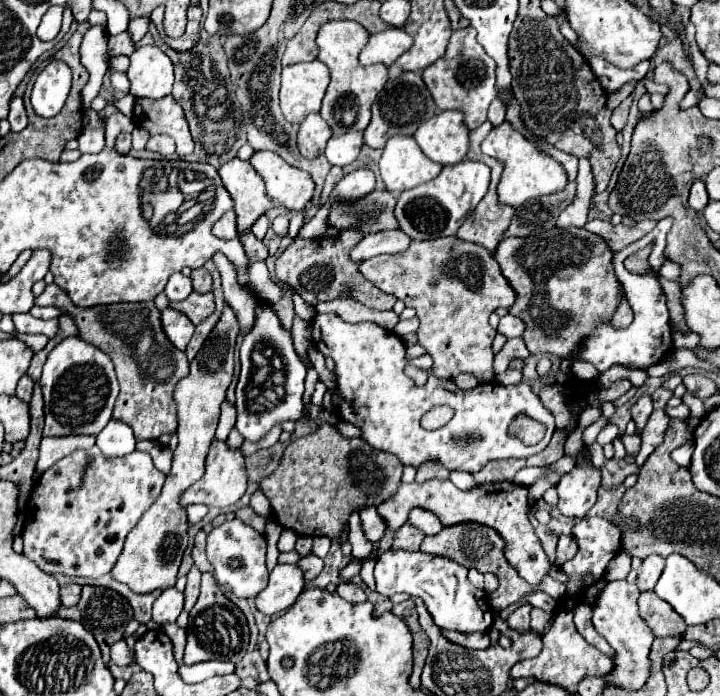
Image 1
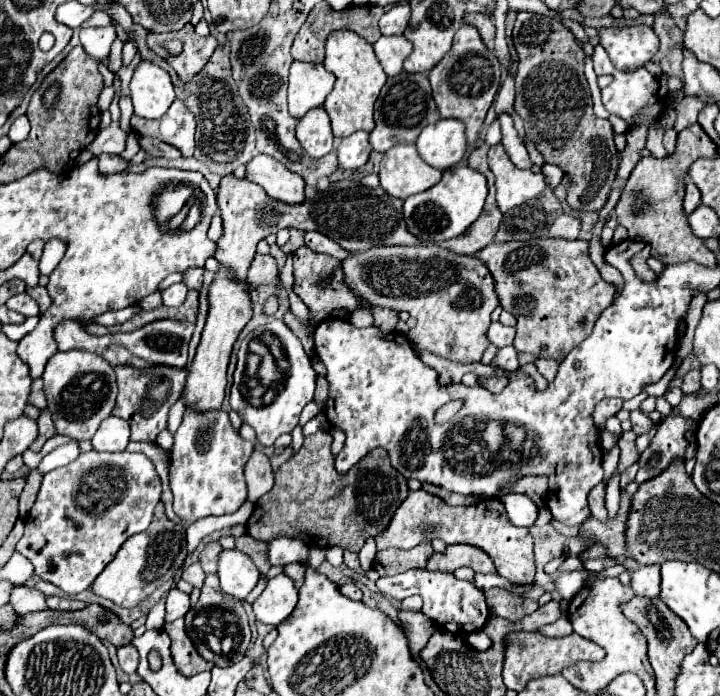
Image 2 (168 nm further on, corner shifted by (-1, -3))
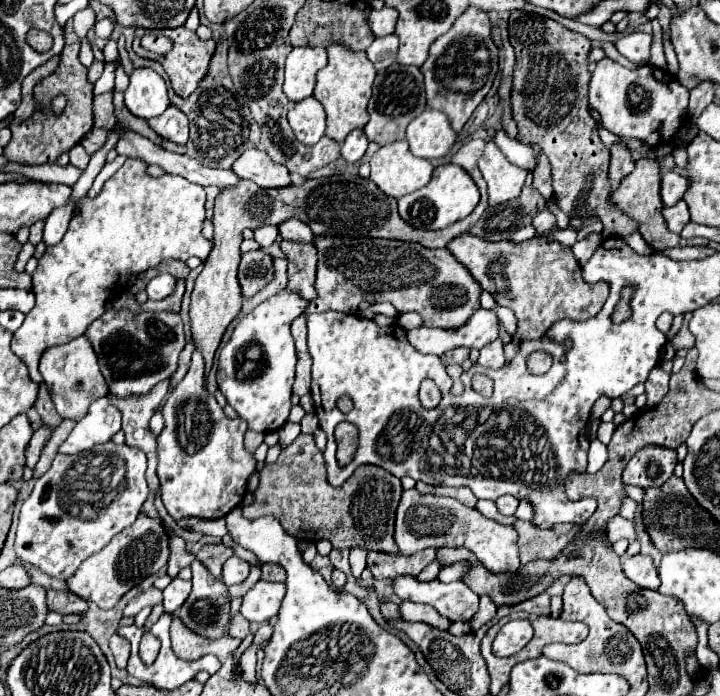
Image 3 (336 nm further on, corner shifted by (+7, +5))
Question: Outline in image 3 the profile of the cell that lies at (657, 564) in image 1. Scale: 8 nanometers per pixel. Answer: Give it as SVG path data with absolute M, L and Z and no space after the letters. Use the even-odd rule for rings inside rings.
M634 555L624 559L624 573L630 581L634 581L636 585L644 587L644 589L658 589L660 587L660 579L656 573L656 567L652 563L652 557L648 555Z

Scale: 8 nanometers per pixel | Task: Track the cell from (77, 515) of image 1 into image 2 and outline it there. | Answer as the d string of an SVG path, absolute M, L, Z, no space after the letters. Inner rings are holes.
M80 453L78 459L70 465L64 465L44 475L16 551L32 561L34 573L40 579L54 583L64 593L76 595L80 591L86 591L92 587L94 579L104 571L104 567L114 559L122 543L150 525L154 507L160 501L160 493L160 477L152 461L142 453Z

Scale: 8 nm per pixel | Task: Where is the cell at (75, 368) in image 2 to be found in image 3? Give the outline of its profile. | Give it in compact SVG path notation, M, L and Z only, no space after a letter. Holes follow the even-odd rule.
M86 335L72 339L64 345L56 345L56 347L46 349L40 359L40 373L44 377L44 383L50 391L52 401L56 405L56 411L64 419L76 419L76 421L82 419L92 401L108 395L108 387L106 387L106 381L100 373L96 353L94 353Z

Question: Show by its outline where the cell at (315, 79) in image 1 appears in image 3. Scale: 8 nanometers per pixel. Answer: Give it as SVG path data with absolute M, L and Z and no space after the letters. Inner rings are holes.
M300 47L292 49L286 59L284 93L290 101L302 101L312 95L316 73L326 65L324 47Z

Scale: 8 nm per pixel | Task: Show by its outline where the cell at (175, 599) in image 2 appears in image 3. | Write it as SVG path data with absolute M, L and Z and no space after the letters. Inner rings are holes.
M180 577L172 579L170 585L164 589L164 611L176 613L188 599L188 595L190 595L190 581L182 581Z

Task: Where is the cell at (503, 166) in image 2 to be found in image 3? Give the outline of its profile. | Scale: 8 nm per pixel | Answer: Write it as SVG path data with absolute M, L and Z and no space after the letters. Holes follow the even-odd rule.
M490 141L478 163L484 181L488 183L490 205L500 205L504 201L516 199L526 181L526 171L508 163L506 155Z

